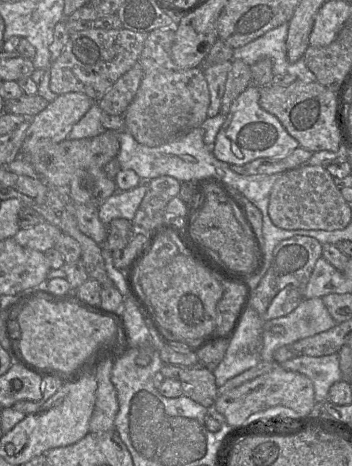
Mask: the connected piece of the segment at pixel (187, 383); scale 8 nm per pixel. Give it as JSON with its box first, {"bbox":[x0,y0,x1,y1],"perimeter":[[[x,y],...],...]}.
{"bbox":[180,368,217,408],"perimeter":[[[189,368],[180,381],[183,395],[205,408],[214,404],[217,398],[215,376],[207,368]]]}

